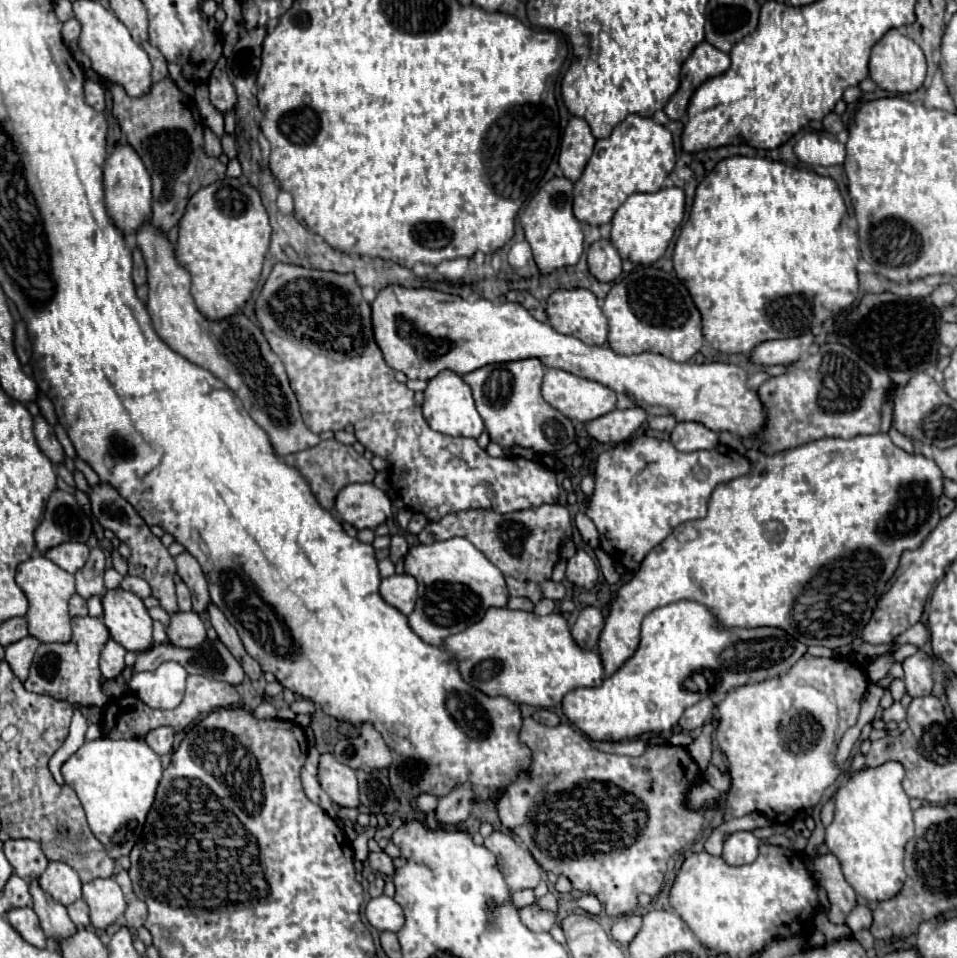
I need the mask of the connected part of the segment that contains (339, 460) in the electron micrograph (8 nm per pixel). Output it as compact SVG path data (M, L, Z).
M329 439L329 441L321 441L319 445L299 451L299 453L291 453L283 457L287 465L291 467L299 467L301 475L309 481L313 495L317 497L319 505L327 511L331 511L335 507L335 497L337 493L349 485L349 483L371 483L375 477L375 469L371 467L371 463L359 455L351 445L343 445L337 439Z

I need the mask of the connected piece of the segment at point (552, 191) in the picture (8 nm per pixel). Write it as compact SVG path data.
M553 177L539 189L539 193L524 207L525 210L519 212L519 221L525 229L525 239L529 241L535 263L543 273L575 265L583 253L583 229L581 223L573 217L571 201L573 183L565 177Z

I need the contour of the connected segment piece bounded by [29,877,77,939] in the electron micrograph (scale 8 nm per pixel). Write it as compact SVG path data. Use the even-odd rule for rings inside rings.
M39 877L31 879L29 893L33 897L33 911L37 913L37 917L41 921L41 927L43 927L47 937L59 939L59 937L67 937L67 935L77 931L77 927L73 925L73 921L67 915L65 905L53 901L49 897L49 893L45 893L39 887Z

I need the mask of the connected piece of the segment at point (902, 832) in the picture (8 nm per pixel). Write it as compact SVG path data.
M885 761L879 767L865 767L853 773L847 779L847 783L839 787L839 791L835 793L835 819L827 827L825 845L839 859L847 883L855 889L857 895L861 895L867 901L885 901L895 897L907 877L903 869L903 857L905 845L913 837L915 827L909 797L903 791L903 779L905 779L903 765L899 761Z

